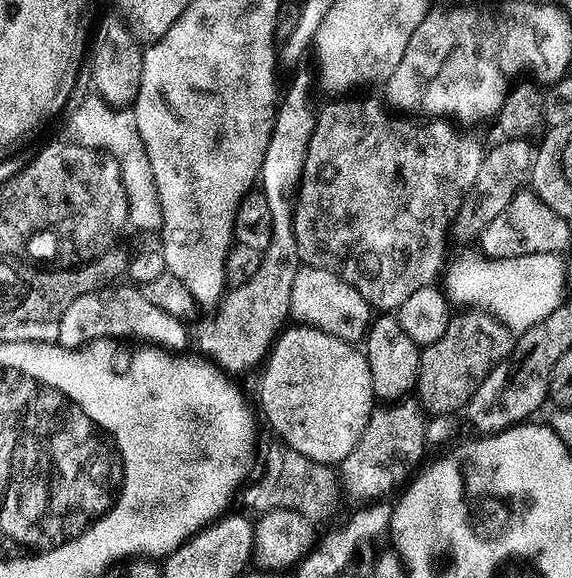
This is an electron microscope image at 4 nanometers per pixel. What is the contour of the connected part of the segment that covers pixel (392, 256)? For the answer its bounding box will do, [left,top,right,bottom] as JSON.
[293,96,479,312]

